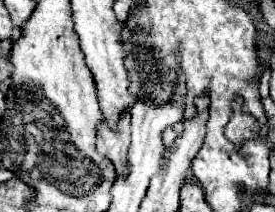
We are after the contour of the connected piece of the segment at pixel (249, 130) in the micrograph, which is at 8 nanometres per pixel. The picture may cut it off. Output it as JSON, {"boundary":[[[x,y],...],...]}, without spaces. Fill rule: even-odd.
{"boundary":[[[238,99],[238,101],[234,103],[234,115],[232,115],[230,123],[226,125],[226,137],[236,145],[236,149],[240,149],[242,143],[244,143],[244,139],[254,137],[256,131],[258,131],[256,121],[254,121],[250,115],[242,113],[242,109],[240,109],[240,99]]]}

